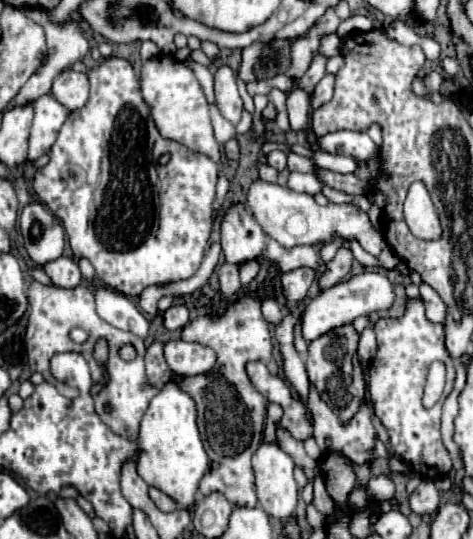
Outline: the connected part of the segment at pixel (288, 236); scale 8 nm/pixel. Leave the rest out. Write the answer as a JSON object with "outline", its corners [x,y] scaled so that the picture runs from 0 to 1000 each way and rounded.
{"outline":[[[554,334],[537,338],[524,353],[524,386],[541,397],[554,427],[571,442],[592,449],[600,460],[617,460],[634,453],[655,453],[655,456],[681,453],[681,449],[702,445],[706,434],[719,434],[732,445],[753,442],[765,453],[765,460],[782,468],[786,475],[799,475],[812,453],[803,438],[791,438],[791,423],[782,416],[778,397],[757,390],[753,382],[740,382],[740,378],[672,382],[655,360],[630,360],[588,341],[567,341]]]}

